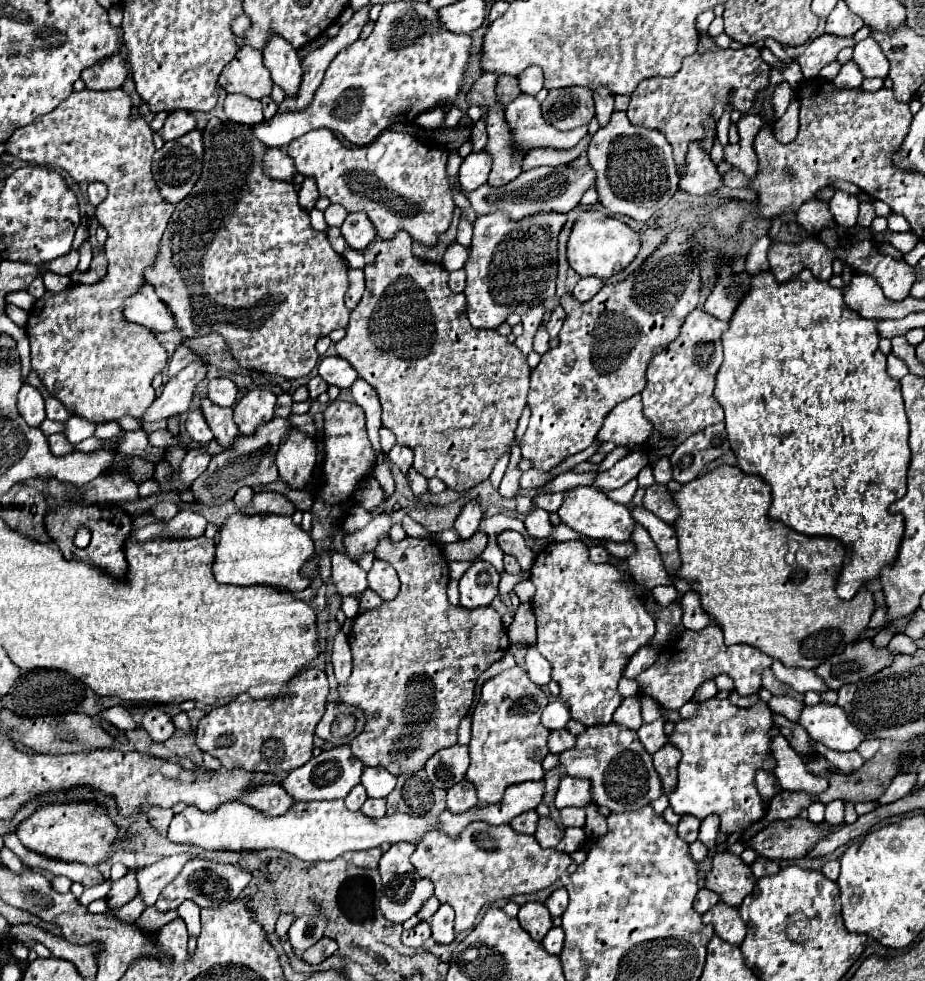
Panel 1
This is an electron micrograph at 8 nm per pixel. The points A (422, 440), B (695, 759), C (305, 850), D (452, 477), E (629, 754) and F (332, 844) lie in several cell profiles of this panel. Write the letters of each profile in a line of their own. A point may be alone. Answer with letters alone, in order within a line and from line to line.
A D
B
C F
E

